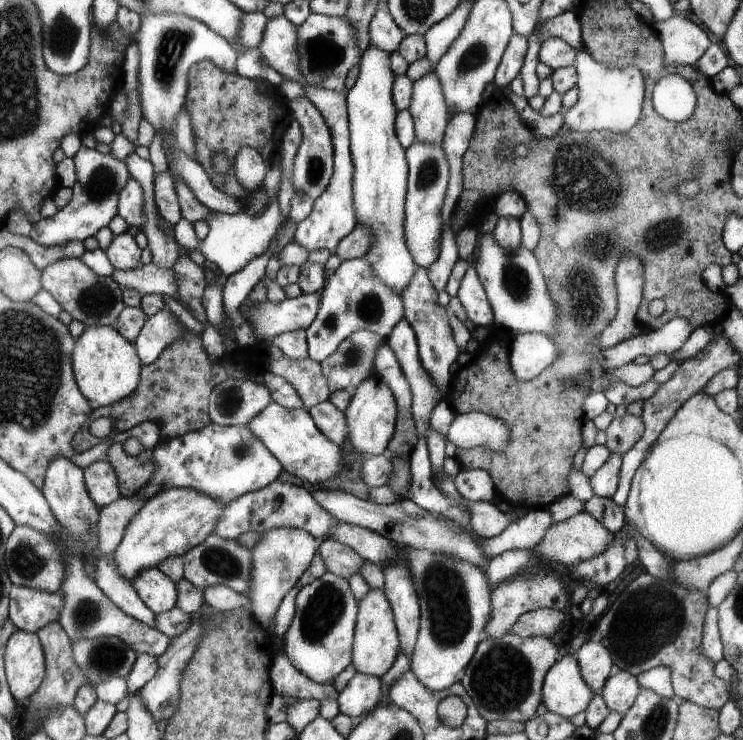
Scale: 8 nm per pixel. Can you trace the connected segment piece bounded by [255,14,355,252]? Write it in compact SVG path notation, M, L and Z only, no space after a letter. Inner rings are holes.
M273 16L267 18L267 22L263 24L263 32L261 32L261 40L257 42L257 50L263 56L263 62L273 68L277 74L291 78L291 80L299 80L303 84L303 88L307 90L307 100L317 108L317 112L321 114L331 144L333 144L333 176L327 184L327 188L315 198L313 202L313 210L305 220L299 220L297 228L295 228L295 236L293 242L297 246L301 246L305 252L313 252L313 250L329 250L339 242L339 238L343 238L345 234L349 234L355 228L355 216L353 216L353 208L351 208L351 172L353 172L353 162L351 162L351 138L349 138L349 114L347 114L347 102L345 102L345 94L337 94L337 92L329 92L329 90L321 90L315 86L307 86L303 82L303 78L297 72L297 62L295 62L295 40L297 40L297 28L283 16Z

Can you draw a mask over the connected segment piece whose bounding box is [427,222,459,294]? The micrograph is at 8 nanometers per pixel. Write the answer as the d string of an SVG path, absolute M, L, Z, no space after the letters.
M447 222L443 224L443 234L441 234L441 252L439 258L427 268L429 282L437 290L437 294L447 288L447 280L451 276L453 264L459 260L459 248L457 248L457 236L447 228Z

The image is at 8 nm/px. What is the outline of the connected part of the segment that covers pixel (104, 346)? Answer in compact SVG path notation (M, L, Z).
M87 326L75 342L73 360L73 372L79 384L79 392L89 400L93 408L115 406L117 402L123 402L123 398L135 394L135 390L139 388L143 374L139 352L135 344L127 342L113 326Z

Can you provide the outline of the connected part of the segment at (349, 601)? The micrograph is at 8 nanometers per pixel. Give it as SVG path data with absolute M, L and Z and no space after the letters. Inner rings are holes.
M331 572L321 574L311 584L299 588L295 596L295 614L289 628L283 634L283 654L289 664L307 676L313 684L329 686L333 680L351 666L351 650L355 642L355 622L359 614L359 602L351 592L349 580L343 580Z

